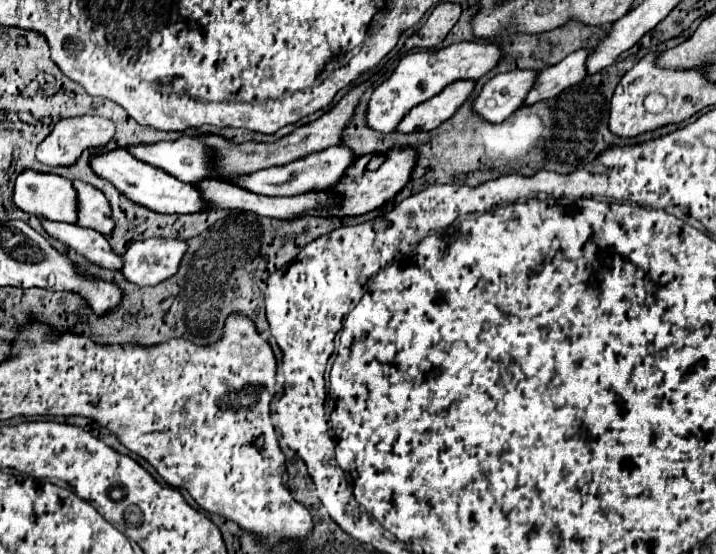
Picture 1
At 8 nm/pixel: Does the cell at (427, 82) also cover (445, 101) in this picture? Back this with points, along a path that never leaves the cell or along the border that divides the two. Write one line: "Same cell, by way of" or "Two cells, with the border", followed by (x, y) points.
Two cells, with the border (405, 116), (418, 104), (423, 104), (426, 100), (431, 100), (440, 92), (443, 92), (444, 88), (447, 88), (450, 84), (460, 80), (475, 81)

